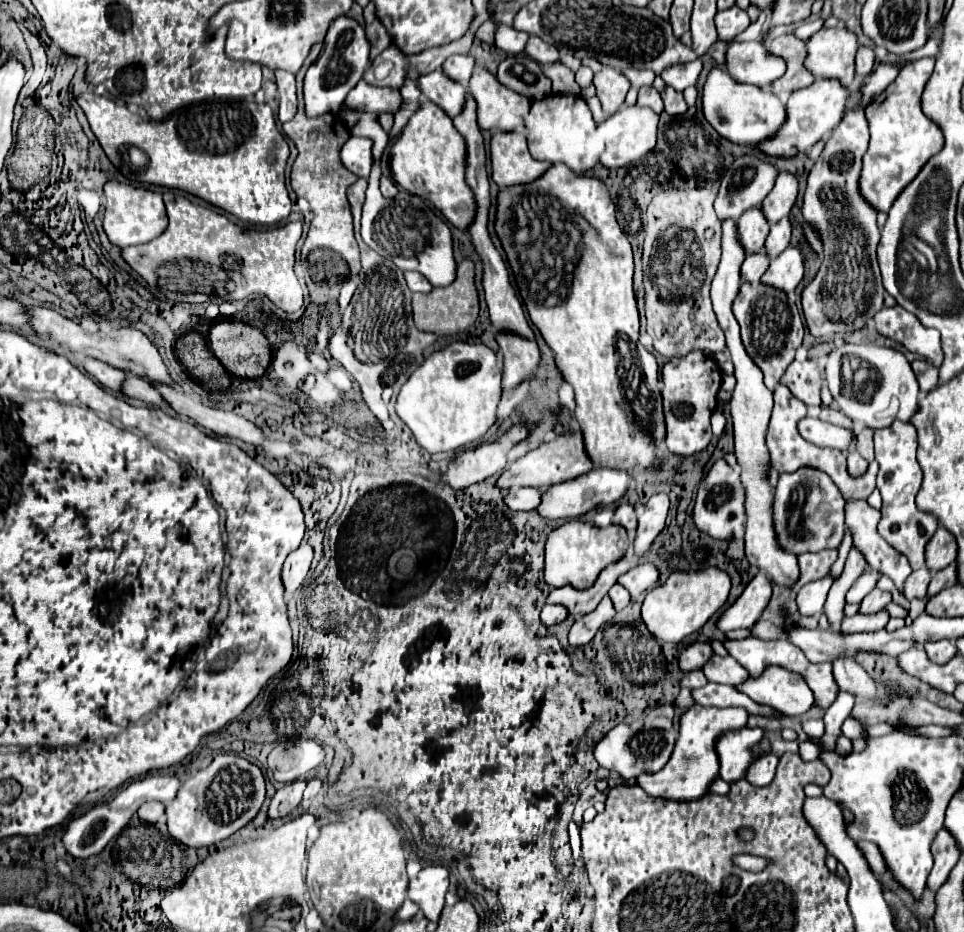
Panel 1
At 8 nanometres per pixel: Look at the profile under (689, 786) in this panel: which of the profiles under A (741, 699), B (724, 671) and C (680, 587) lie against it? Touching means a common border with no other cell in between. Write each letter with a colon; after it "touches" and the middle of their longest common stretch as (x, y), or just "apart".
A: touches (723, 707)
B: apart
C: apart

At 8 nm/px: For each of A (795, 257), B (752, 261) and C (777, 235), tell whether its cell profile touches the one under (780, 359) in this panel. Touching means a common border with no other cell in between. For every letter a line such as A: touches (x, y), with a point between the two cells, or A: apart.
A: touches (776, 288)
B: touches (750, 282)
C: apart

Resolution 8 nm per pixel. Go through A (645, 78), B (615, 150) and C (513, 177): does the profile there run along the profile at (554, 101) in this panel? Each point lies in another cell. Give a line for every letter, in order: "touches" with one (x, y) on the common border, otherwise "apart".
A: apart
B: touches (601, 141)
C: touches (529, 150)

